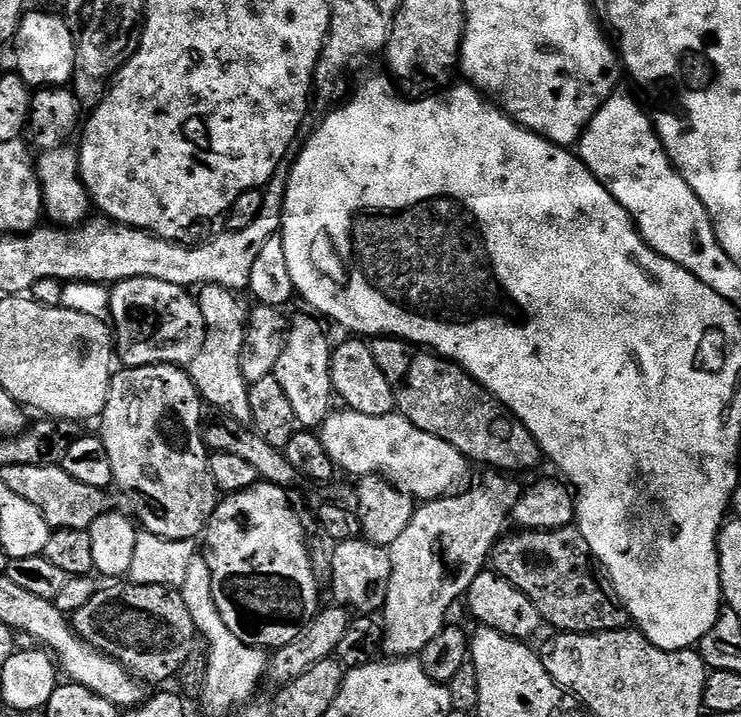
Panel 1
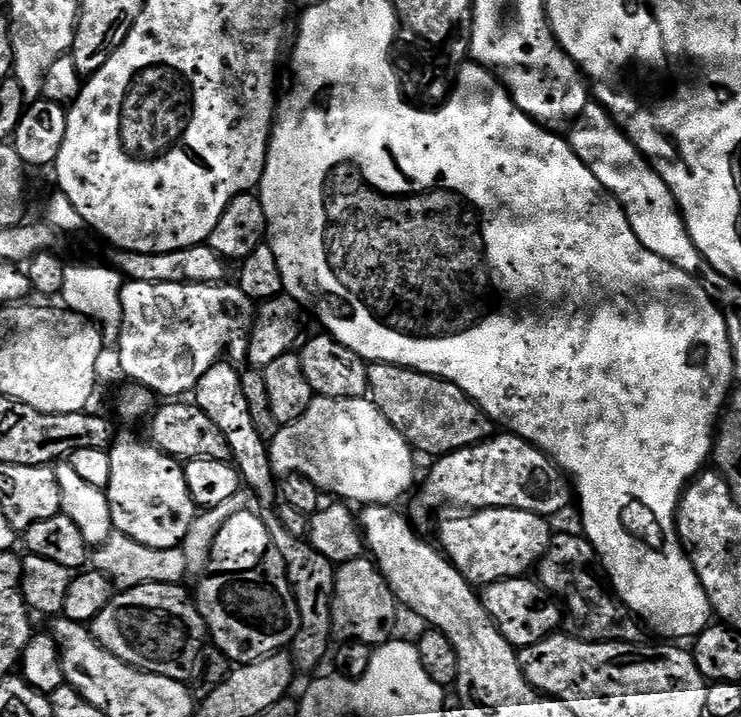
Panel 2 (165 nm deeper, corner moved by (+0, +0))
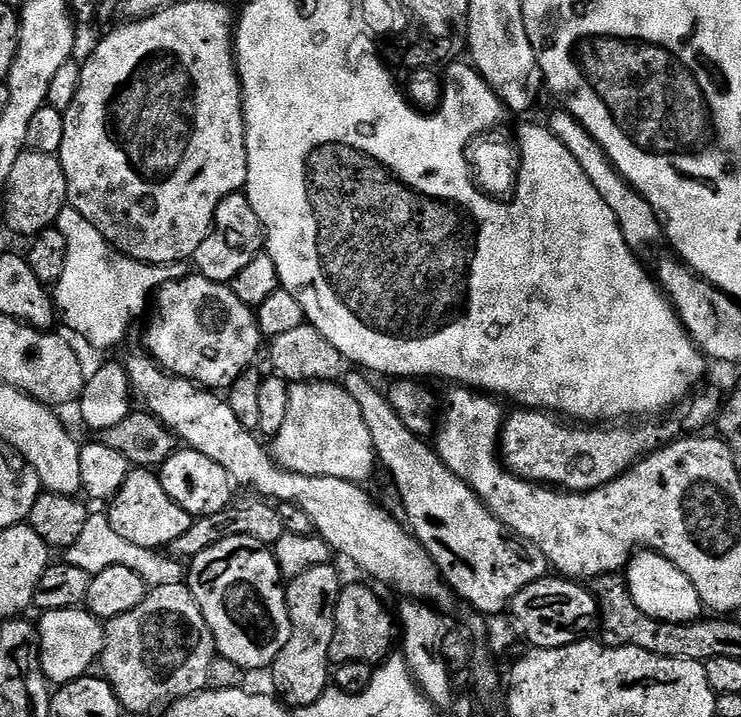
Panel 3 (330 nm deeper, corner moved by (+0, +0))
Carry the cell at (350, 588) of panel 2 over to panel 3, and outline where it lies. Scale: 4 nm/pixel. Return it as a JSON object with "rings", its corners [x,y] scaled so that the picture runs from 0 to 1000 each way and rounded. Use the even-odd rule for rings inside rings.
{"rings":[[[466,813],[453,841],[451,895],[445,895],[445,922],[449,927],[467,923],[494,923],[511,929],[530,914],[529,891],[537,887],[532,859],[491,815]],[[530,870],[530,872],[529,872]]]}

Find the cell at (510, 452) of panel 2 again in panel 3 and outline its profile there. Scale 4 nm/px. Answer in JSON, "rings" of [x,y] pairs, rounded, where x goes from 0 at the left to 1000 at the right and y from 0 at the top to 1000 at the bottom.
{"rings":[[[935,545],[900,582],[903,586],[897,591],[869,589],[865,597],[773,594],[754,579],[722,569],[702,569],[680,587],[672,636],[686,657],[718,675],[733,675],[762,686],[800,686],[841,664],[854,647],[879,636],[887,625],[906,619],[924,605],[949,604],[954,598],[950,596],[970,582],[974,552],[966,547],[945,545]]]}

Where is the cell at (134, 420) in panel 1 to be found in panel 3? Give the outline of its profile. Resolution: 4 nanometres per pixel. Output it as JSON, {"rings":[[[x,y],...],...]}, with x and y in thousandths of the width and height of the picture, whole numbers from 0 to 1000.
{"rings":[[[178,653],[174,657],[170,672],[165,672],[165,681],[151,693],[148,707],[151,710],[143,714],[146,727],[163,750],[181,756],[181,762],[212,767],[225,766],[235,750],[246,750],[246,745],[256,739],[262,724],[251,711],[246,711],[246,706],[240,706],[240,700],[235,700],[235,695],[229,695],[229,689],[224,689],[224,683],[219,683],[215,662],[198,653]]]}

